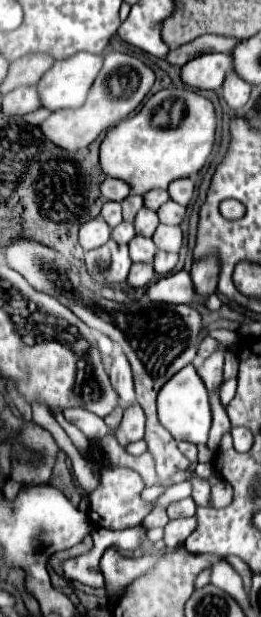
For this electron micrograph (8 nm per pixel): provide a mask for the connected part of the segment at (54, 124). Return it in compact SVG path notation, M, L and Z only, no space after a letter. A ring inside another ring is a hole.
M106 53L104 65L92 83L92 91L88 91L88 97L82 107L78 109L60 109L54 111L42 125L40 131L48 141L52 141L60 149L84 149L88 147L102 131L108 131L116 127L122 119L126 119L130 113L136 111L136 107L142 103L142 99L148 95L150 87L154 85L154 71L146 67L140 59L128 55L128 53Z

